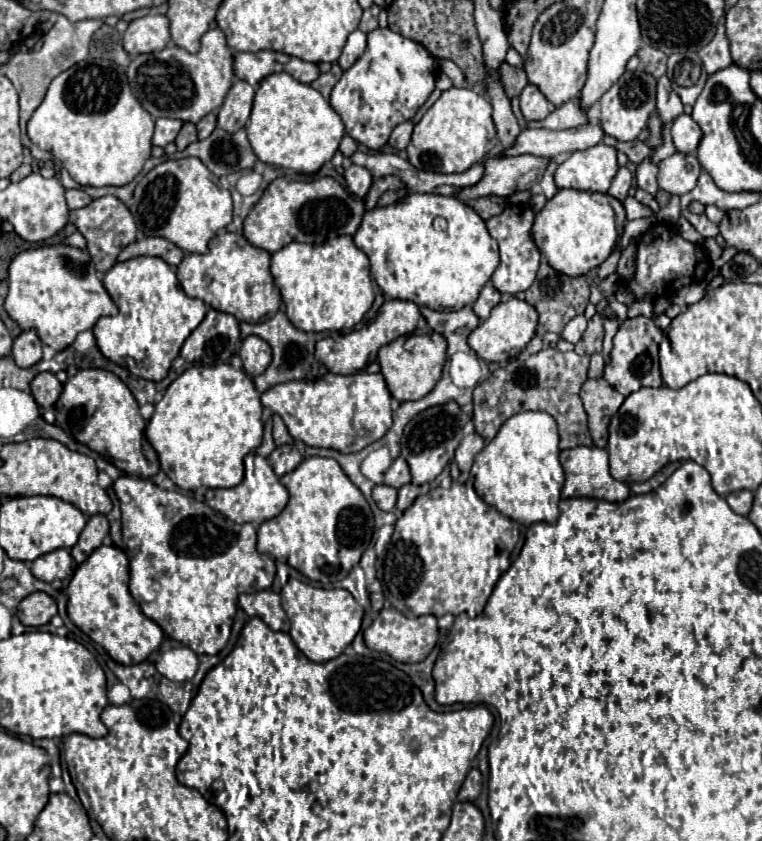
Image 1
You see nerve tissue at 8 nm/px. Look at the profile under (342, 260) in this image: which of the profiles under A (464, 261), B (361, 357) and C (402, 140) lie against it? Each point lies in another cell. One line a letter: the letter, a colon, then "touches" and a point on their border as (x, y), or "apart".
A: touches (367, 259)
B: touches (345, 331)
C: apart

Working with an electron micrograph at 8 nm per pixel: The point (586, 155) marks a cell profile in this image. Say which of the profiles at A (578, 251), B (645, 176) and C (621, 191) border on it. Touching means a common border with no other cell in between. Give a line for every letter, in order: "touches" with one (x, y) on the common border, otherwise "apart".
A: touches (582, 190)
B: apart
C: touches (612, 179)

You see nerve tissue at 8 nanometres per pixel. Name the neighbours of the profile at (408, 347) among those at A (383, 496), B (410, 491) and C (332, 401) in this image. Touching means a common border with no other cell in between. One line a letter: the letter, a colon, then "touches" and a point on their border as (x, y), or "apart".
A: apart
B: apart
C: touches (386, 386)

